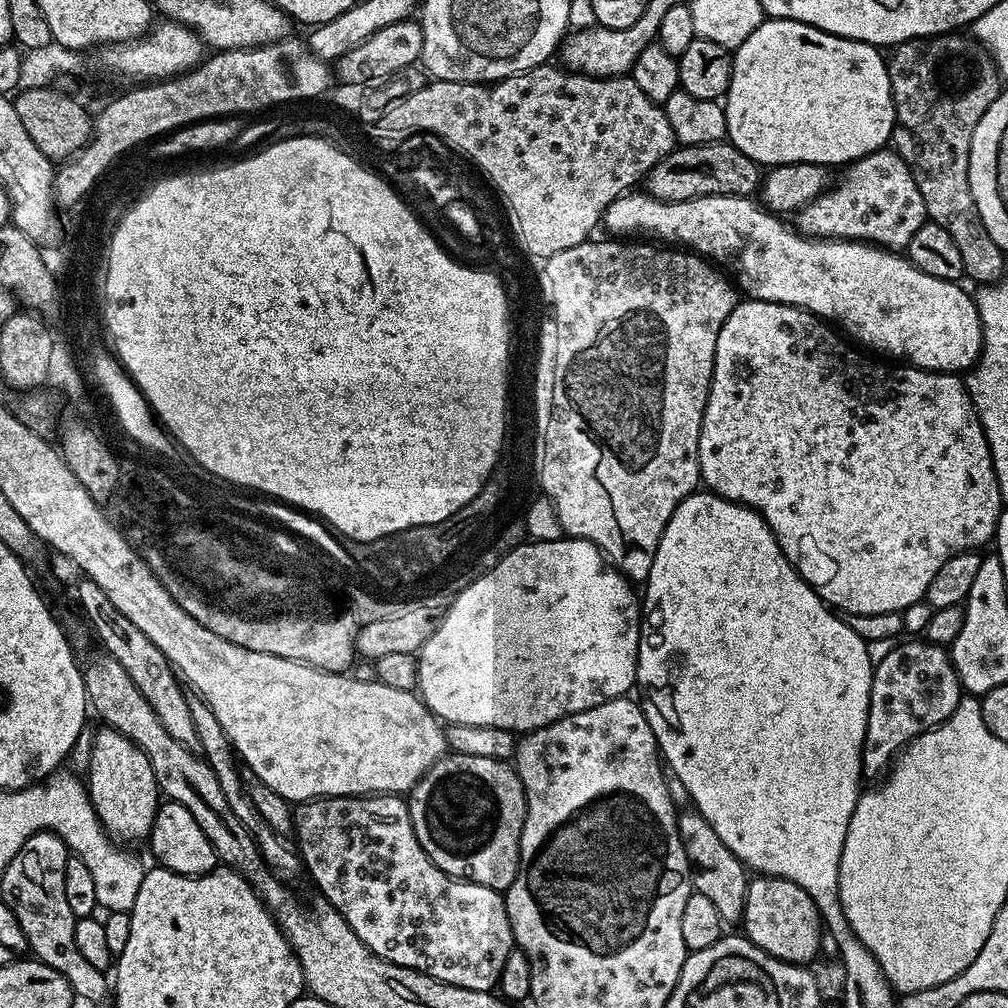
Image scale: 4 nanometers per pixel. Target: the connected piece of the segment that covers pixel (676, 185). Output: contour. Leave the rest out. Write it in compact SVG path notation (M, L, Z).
M727 142L689 144L677 147L662 162L649 170L646 177L647 195L655 200L682 202L703 196L751 197L759 189L762 179L761 165L755 164L742 150Z

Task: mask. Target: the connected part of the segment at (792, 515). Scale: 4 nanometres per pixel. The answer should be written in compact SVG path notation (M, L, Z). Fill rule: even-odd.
M741 299L734 310L730 310L730 318L722 322L722 330L718 330L712 385L708 391L702 430L698 438L700 479L703 487L715 496L744 504L747 508L755 508L770 526L784 557L794 566L796 573L823 598L825 604L848 616L903 613L905 608L924 599L930 581L934 574L938 574L938 569L942 562L946 562L946 558L983 549L983 544L995 537L996 523L1002 511L998 478L988 439L972 405L968 385L959 375L928 372L924 368L901 366L896 362L879 364L878 361L871 360L876 359L871 355L855 350L860 351L831 323L821 320L813 312L778 302Z

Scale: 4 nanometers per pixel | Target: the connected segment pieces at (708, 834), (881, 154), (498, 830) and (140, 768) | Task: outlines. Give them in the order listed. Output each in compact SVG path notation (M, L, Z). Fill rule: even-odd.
M698 811L679 813L678 834L684 839L688 867L692 869L694 891L706 894L706 899L718 909L721 921L739 921L744 914L746 890L750 879L744 863L732 853L726 842L722 842L722 838L718 838L718 834L714 834L714 826L710 826L710 822L706 822L706 818L702 818Z
M885 146L843 169L840 181L795 213L794 224L805 236L822 240L862 240L877 248L907 249L910 238L928 220L914 174L895 150Z
M446 754L407 793L410 822L422 850L448 876L490 886L495 892L507 892L520 869L520 835L526 818L524 787L515 767L498 758L473 758L470 754Z
M107 726L97 727L86 771L86 787L88 797L92 800L94 810L100 819L100 824L108 831L113 840L117 842L128 842L124 840L147 841L151 837L154 818L162 803L162 793L154 778L154 769L150 767L150 758L146 758L144 751L130 737Z

